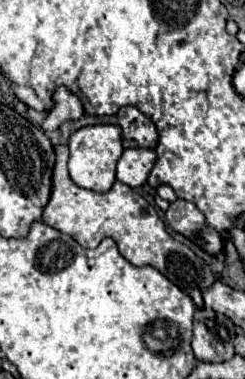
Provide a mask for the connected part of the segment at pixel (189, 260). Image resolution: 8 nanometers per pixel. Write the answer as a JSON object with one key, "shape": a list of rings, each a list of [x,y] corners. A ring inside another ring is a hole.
{"shape":[[[56,145],[56,165],[52,175],[52,197],[44,209],[42,221],[62,233],[68,233],[82,247],[94,249],[104,237],[112,237],[118,243],[120,253],[136,267],[150,265],[168,277],[176,287],[190,295],[196,309],[202,309],[202,295],[220,279],[210,265],[200,259],[190,247],[178,243],[168,231],[156,209],[132,187],[116,181],[110,191],[96,193],[78,187],[68,175],[68,145]]]}

